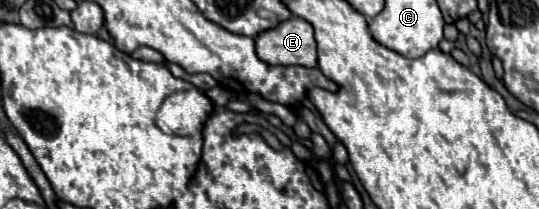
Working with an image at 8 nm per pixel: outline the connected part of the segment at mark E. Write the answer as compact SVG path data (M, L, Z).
M289 18L277 28L255 38L257 56L267 64L293 64L317 68L317 44L311 24L303 18Z

